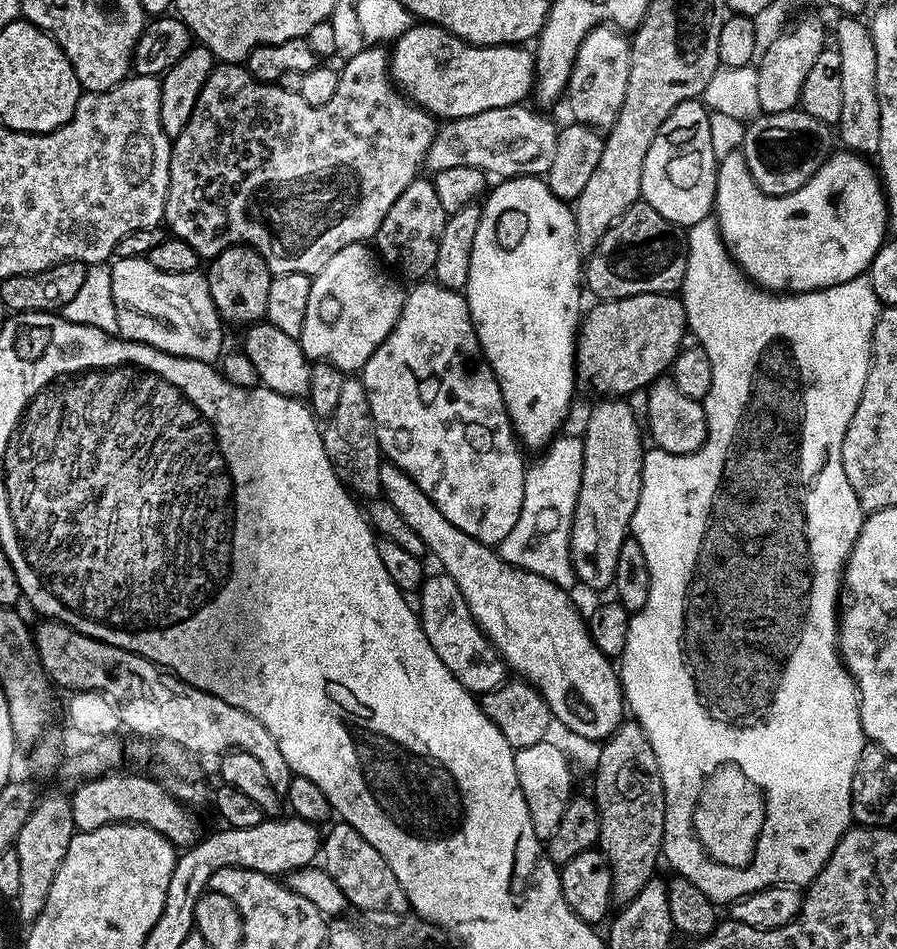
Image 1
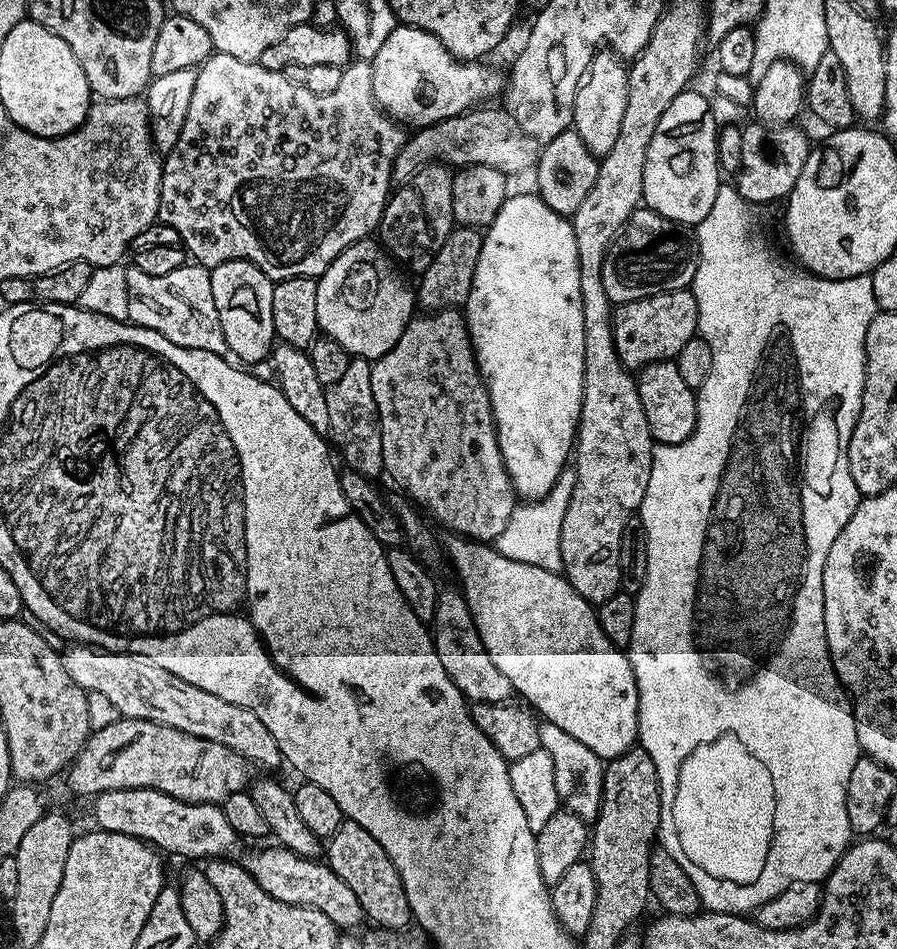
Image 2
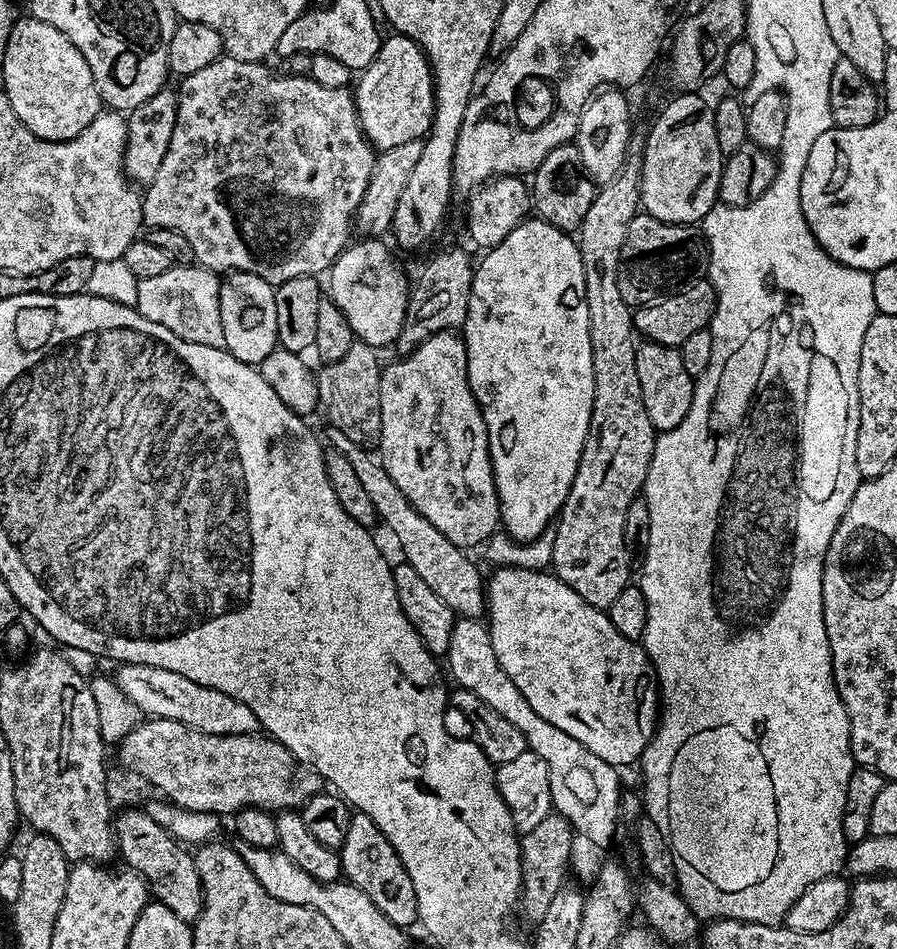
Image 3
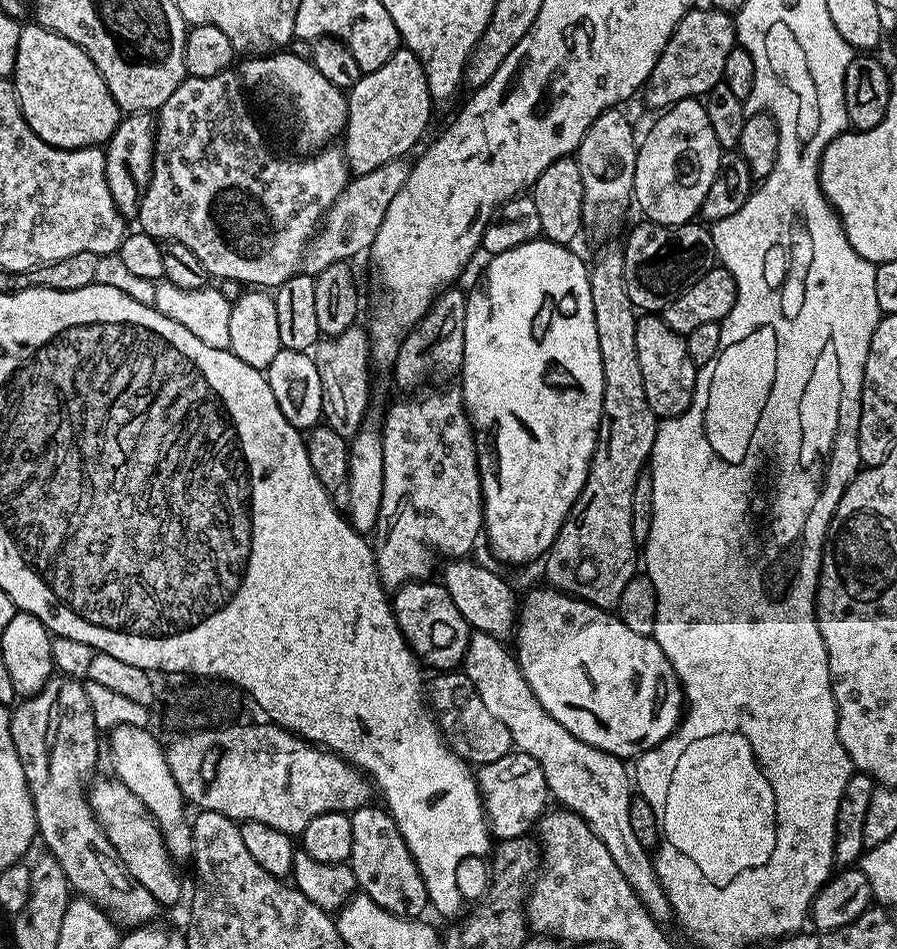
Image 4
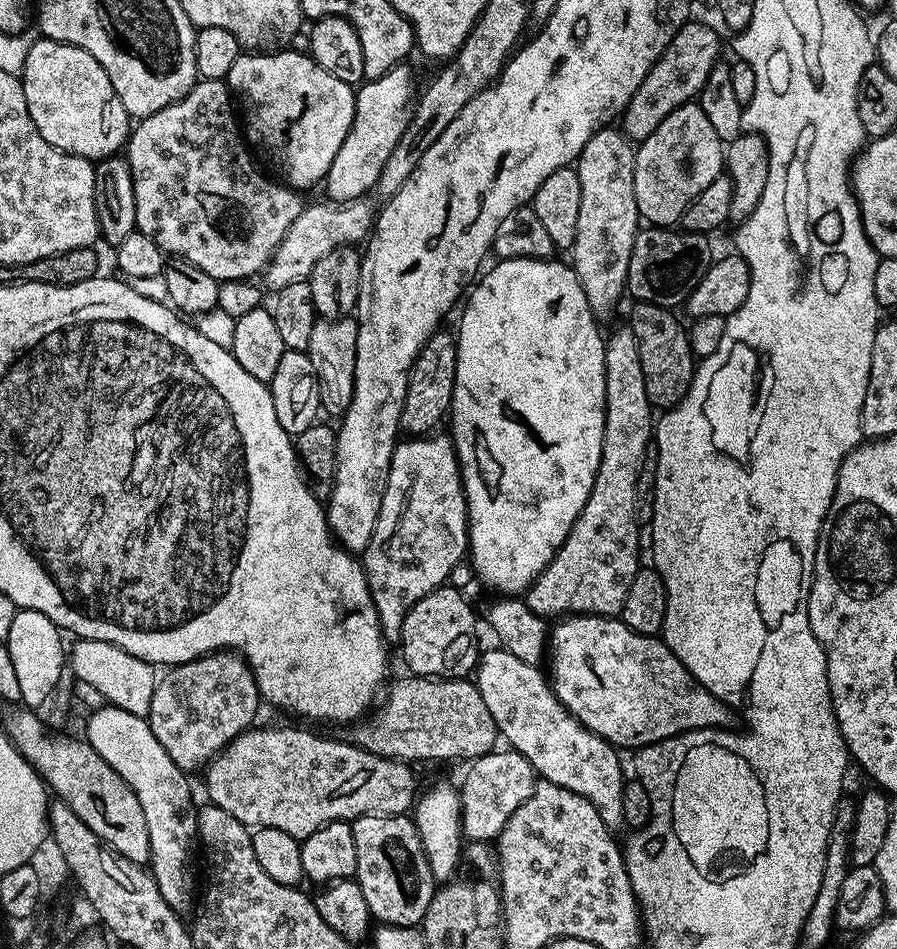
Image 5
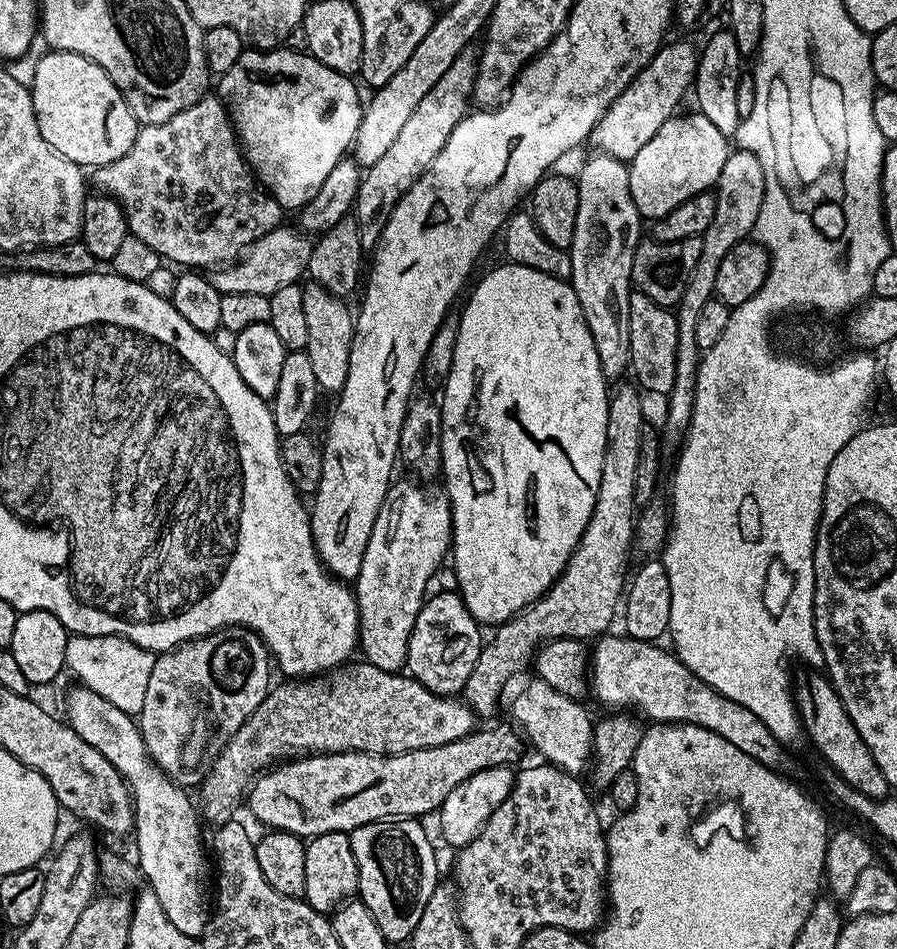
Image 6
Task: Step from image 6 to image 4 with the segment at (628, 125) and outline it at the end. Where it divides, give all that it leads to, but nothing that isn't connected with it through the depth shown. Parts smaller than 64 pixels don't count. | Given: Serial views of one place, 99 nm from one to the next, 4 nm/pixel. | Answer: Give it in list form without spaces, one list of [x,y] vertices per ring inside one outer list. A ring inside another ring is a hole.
[[[711,6],[693,8],[684,15],[682,22],[678,22],[670,42],[666,42],[654,70],[648,75],[648,82],[642,89],[642,97],[644,96],[645,102],[650,107],[656,108],[655,110],[670,108],[683,100],[703,97],[714,85],[723,81],[726,58],[729,56],[730,50],[735,47],[737,47],[736,22],[729,13],[720,12]]]

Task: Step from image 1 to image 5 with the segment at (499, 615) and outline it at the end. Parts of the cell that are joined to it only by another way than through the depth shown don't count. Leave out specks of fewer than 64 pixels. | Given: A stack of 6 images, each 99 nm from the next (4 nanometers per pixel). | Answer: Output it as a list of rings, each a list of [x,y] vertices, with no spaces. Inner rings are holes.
[[[569,614],[559,621],[556,629],[550,632],[550,660],[552,656],[552,672],[550,671],[550,683],[556,696],[562,702],[562,706],[571,716],[582,726],[586,726],[594,734],[598,734],[603,740],[617,749],[632,748],[639,750],[648,747],[649,744],[657,744],[663,740],[669,740],[672,736],[679,736],[681,732],[697,732],[700,728],[719,728],[727,729],[728,724],[734,716],[733,709],[714,694],[710,694],[708,688],[703,688],[699,682],[686,670],[686,666],[681,660],[668,649],[663,639],[656,636],[643,636],[634,630],[630,630],[623,622],[623,619],[613,618],[611,616],[586,616],[583,614]]]

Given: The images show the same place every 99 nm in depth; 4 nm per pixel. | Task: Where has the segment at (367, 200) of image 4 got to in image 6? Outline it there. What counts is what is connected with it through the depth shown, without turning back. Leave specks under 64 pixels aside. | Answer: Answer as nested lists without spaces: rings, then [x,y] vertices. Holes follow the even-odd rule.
[[[281,226],[270,230],[244,249],[235,262],[217,267],[210,276],[213,286],[221,294],[262,294],[269,297],[282,290],[282,286],[297,283],[301,279],[299,276],[307,273],[313,241],[303,231],[293,228]]]

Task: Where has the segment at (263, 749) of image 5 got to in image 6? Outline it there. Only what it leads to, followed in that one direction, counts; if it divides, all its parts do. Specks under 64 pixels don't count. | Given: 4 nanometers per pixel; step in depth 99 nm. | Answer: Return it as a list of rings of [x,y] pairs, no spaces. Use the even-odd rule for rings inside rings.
[[[511,723],[508,724],[500,724],[497,728],[481,727],[466,738],[446,742],[446,746],[410,750],[397,756],[375,756],[369,752],[322,752],[289,758],[261,772],[252,781],[246,797],[246,808],[265,824],[265,829],[289,832],[301,838],[331,832],[351,834],[358,826],[372,824],[375,820],[425,818],[439,810],[442,802],[446,802],[446,797],[453,792],[454,786],[478,774],[478,770],[515,765],[515,760],[526,749],[526,740]]]

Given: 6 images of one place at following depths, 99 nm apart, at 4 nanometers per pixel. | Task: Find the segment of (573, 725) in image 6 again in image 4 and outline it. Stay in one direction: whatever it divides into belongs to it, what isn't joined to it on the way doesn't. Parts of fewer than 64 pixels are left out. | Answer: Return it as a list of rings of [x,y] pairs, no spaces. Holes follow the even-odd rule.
[[[473,631],[469,635],[462,671],[470,678],[470,682],[474,682],[474,690],[478,690],[478,698],[482,698],[482,703],[492,711],[494,718],[499,718],[506,725],[506,730],[510,730],[513,745],[519,751],[530,754],[530,758],[534,758],[534,762],[542,766],[542,774],[546,774],[551,799],[557,805],[567,808],[569,812],[578,814],[588,823],[590,830],[598,834],[602,846],[610,850],[610,858],[614,858],[618,870],[622,870],[622,878],[630,882],[630,886],[636,892],[636,897],[644,903],[649,914],[658,922],[671,921],[674,913],[656,873],[657,865],[652,864],[651,858],[648,857],[651,856],[649,849],[644,848],[637,841],[637,836],[634,835],[633,828],[630,826],[630,806],[634,799],[634,788],[630,783],[629,769],[628,772],[624,769],[625,761],[621,757],[612,756],[609,752],[603,752],[574,738],[574,734],[570,734],[566,726],[554,722],[554,718],[550,718],[550,714],[542,710],[542,702],[534,698],[534,690],[530,690],[515,655],[509,649],[507,652],[504,647],[501,641],[495,640],[490,634]]]

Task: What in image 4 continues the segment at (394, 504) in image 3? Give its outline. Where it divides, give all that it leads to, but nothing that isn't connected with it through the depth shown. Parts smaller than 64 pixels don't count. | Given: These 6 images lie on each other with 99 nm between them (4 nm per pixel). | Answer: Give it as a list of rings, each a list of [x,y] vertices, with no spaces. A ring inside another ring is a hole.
[[[452,558],[445,564],[448,565],[444,568],[442,583],[454,606],[458,606],[458,614],[466,618],[469,629],[490,634],[501,642],[507,641],[518,623],[518,596],[511,583],[505,577],[503,580],[500,572],[486,570],[472,558]]]

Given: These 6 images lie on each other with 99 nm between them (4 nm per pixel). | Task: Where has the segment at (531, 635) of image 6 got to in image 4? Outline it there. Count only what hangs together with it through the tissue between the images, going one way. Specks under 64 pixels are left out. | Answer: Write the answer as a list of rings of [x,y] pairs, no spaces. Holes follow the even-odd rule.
[[[619,243],[608,244],[596,256],[596,261],[591,261],[590,271],[588,273],[590,282],[590,298],[594,302],[594,326],[598,330],[598,350],[602,350],[602,370],[604,371],[604,401],[602,402],[602,418],[600,419],[600,433],[596,439],[596,449],[590,462],[590,470],[586,478],[586,486],[582,494],[574,502],[570,514],[566,514],[562,530],[558,530],[558,538],[549,546],[546,555],[543,557],[544,562],[544,580],[551,587],[566,592],[570,596],[576,596],[580,600],[590,602],[594,606],[605,610],[612,610],[619,605],[622,598],[622,590],[626,590],[626,582],[630,582],[632,576],[638,572],[638,545],[634,538],[634,526],[630,522],[630,510],[632,509],[632,499],[634,498],[634,486],[638,482],[638,474],[645,471],[652,455],[654,438],[658,427],[658,418],[654,410],[650,410],[650,402],[646,402],[646,390],[642,387],[642,369],[638,367],[638,345],[634,343],[634,330],[636,329],[636,317],[638,309],[630,302],[630,294],[626,294],[626,278],[624,277],[624,249]]]

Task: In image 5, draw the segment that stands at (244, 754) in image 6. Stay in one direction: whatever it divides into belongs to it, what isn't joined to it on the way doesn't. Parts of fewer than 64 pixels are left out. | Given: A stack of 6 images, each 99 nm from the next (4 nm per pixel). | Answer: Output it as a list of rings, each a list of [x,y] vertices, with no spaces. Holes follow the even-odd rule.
[[[404,674],[401,680],[390,684],[387,685],[388,697],[379,701],[380,709],[378,704],[375,711],[351,725],[350,740],[356,747],[405,762],[471,762],[497,747],[496,723],[471,679],[441,680],[434,676]]]

